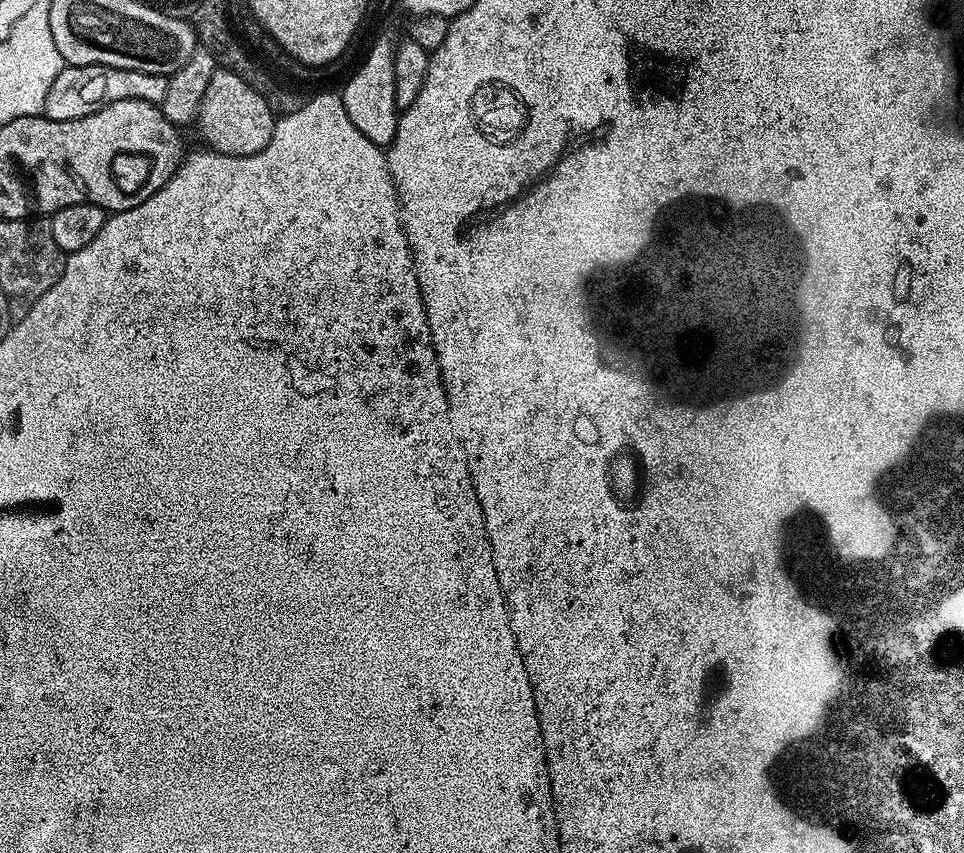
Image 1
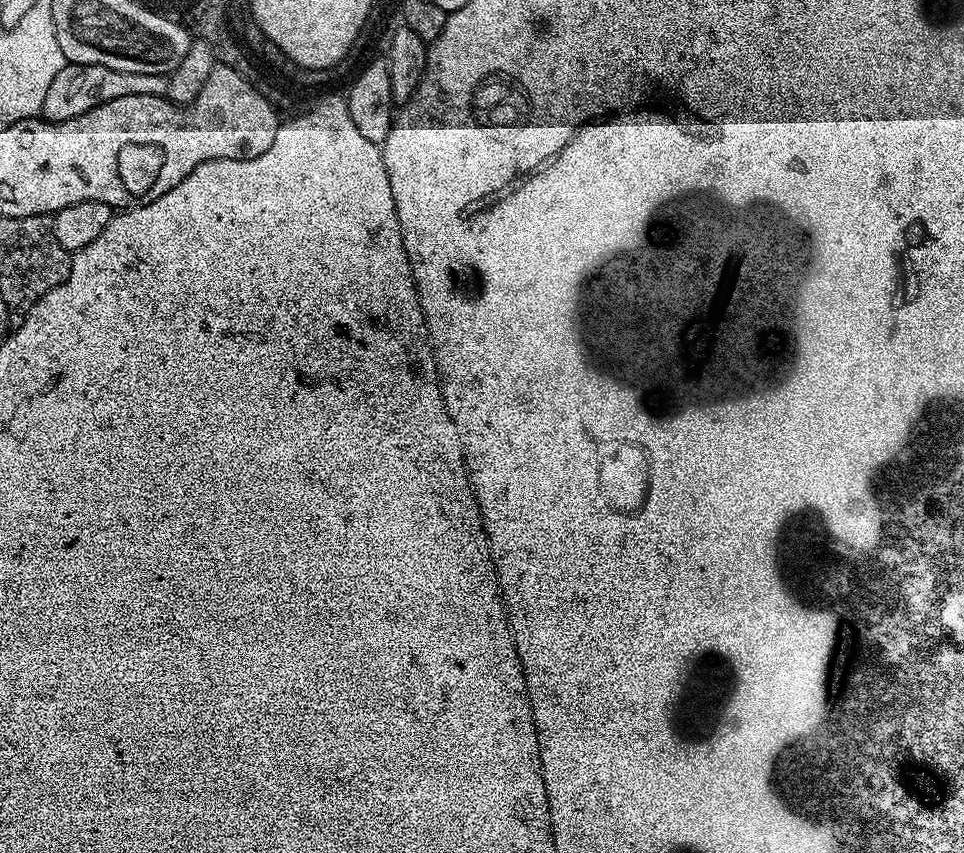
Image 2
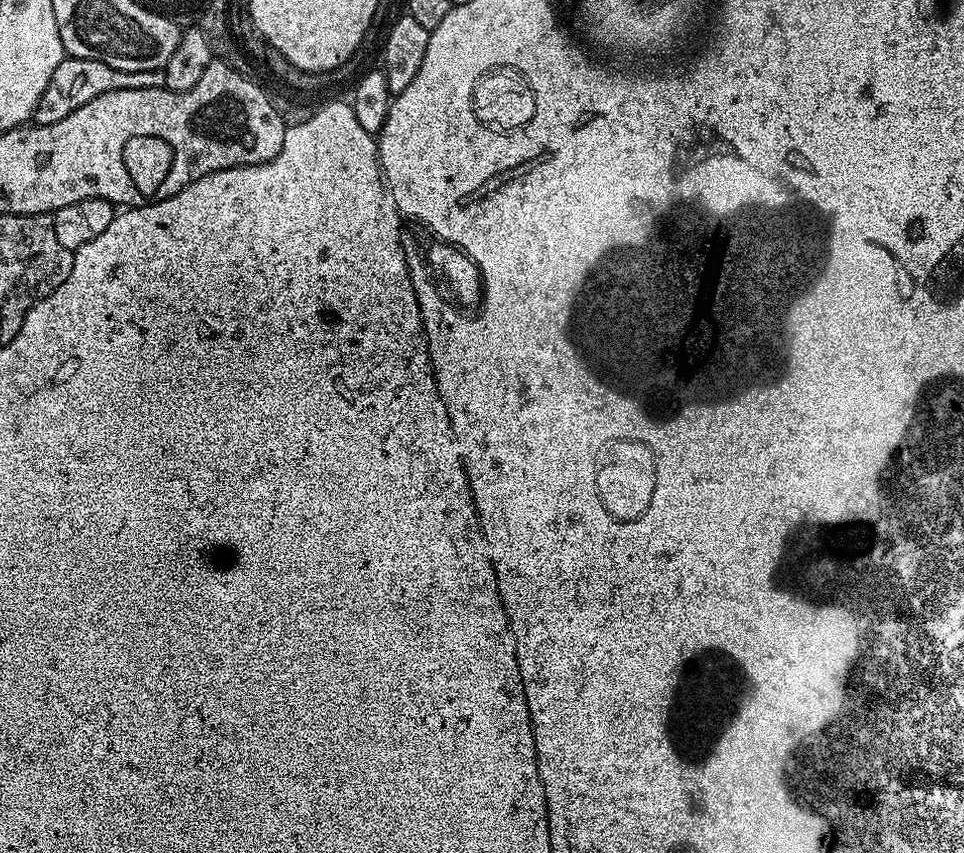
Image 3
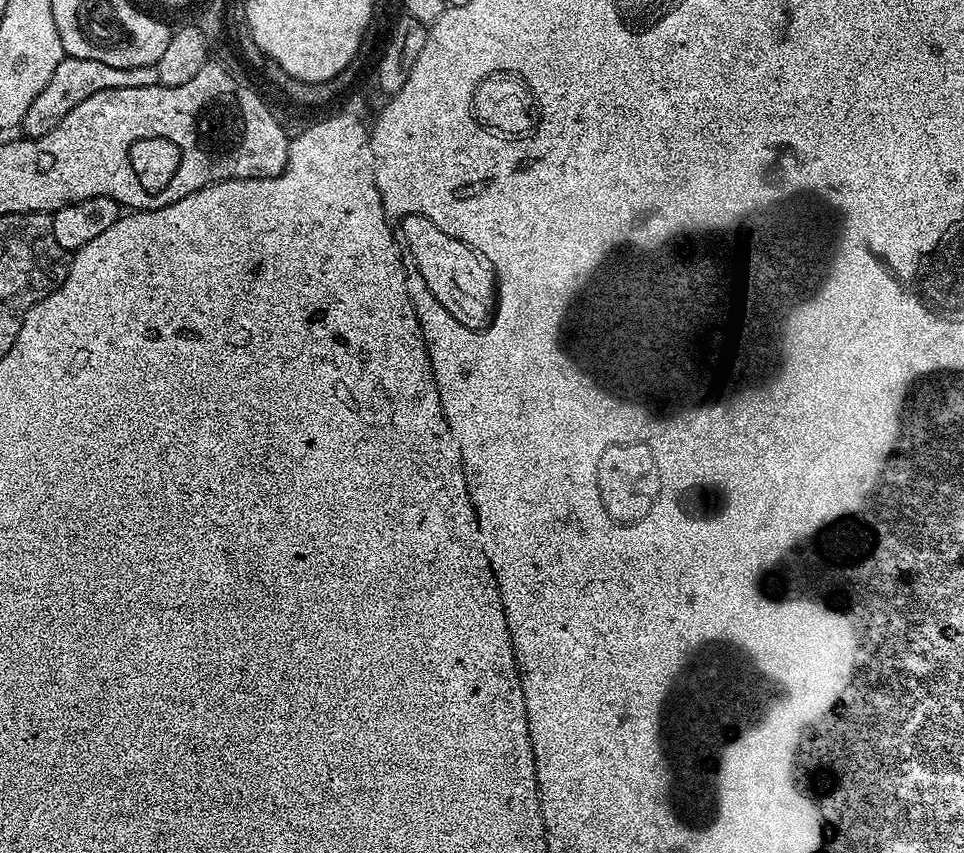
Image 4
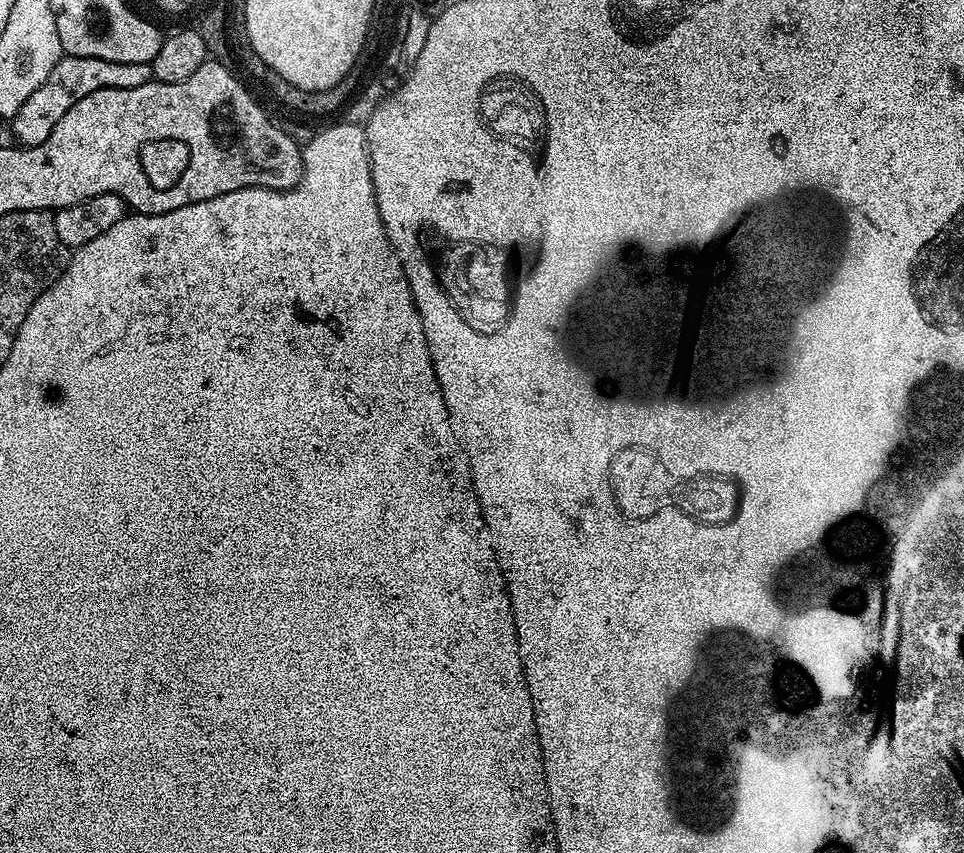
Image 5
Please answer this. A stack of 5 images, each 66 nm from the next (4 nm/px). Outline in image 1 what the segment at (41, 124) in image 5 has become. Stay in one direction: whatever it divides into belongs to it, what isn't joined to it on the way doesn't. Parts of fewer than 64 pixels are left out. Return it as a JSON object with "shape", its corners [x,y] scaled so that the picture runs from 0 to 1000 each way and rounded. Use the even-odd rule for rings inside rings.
{"shape":[[[105,75],[66,77],[63,79],[60,91],[56,91],[56,101],[52,101],[52,110],[48,113],[45,135],[52,141],[89,138],[118,120],[132,117],[146,117],[164,124],[172,115],[173,104],[173,89],[147,87],[147,82],[131,82]]]}

